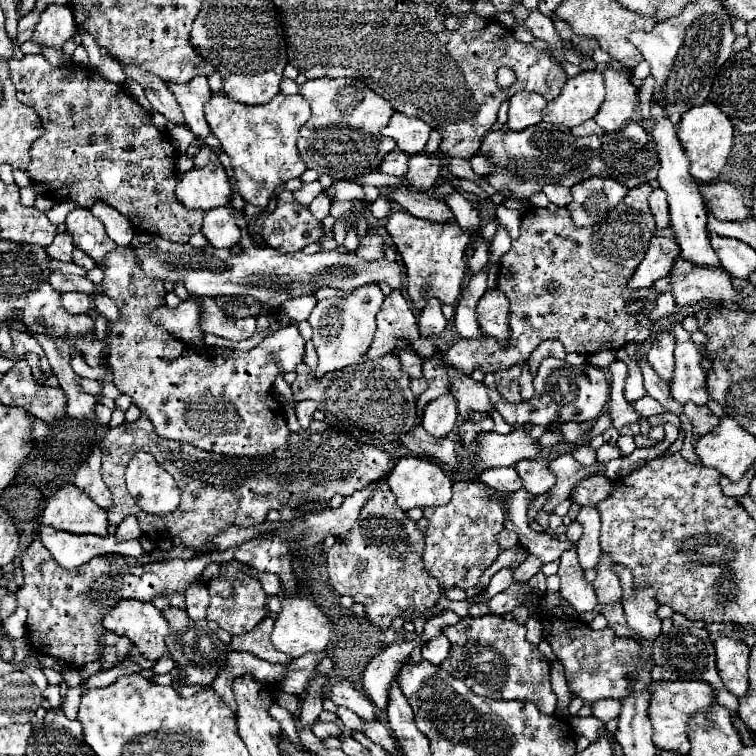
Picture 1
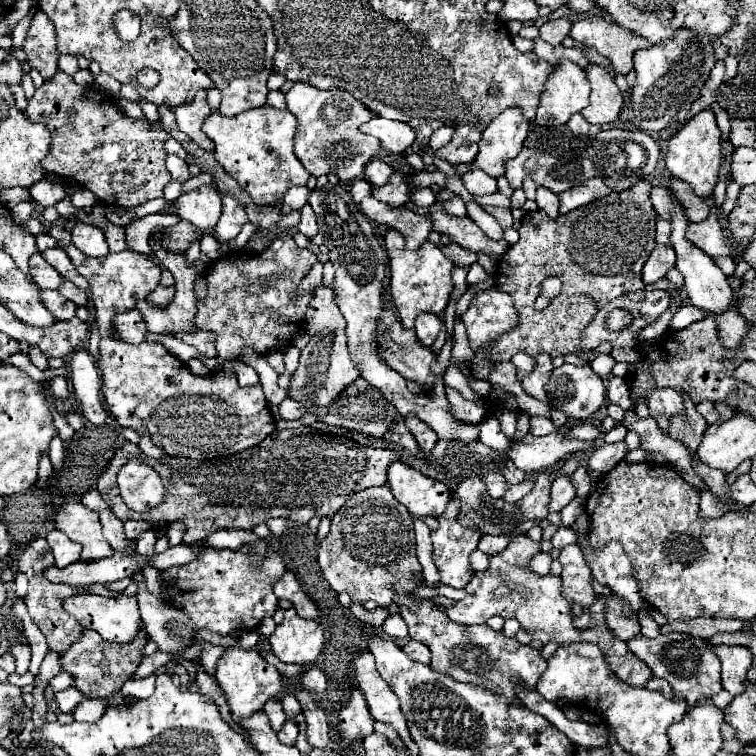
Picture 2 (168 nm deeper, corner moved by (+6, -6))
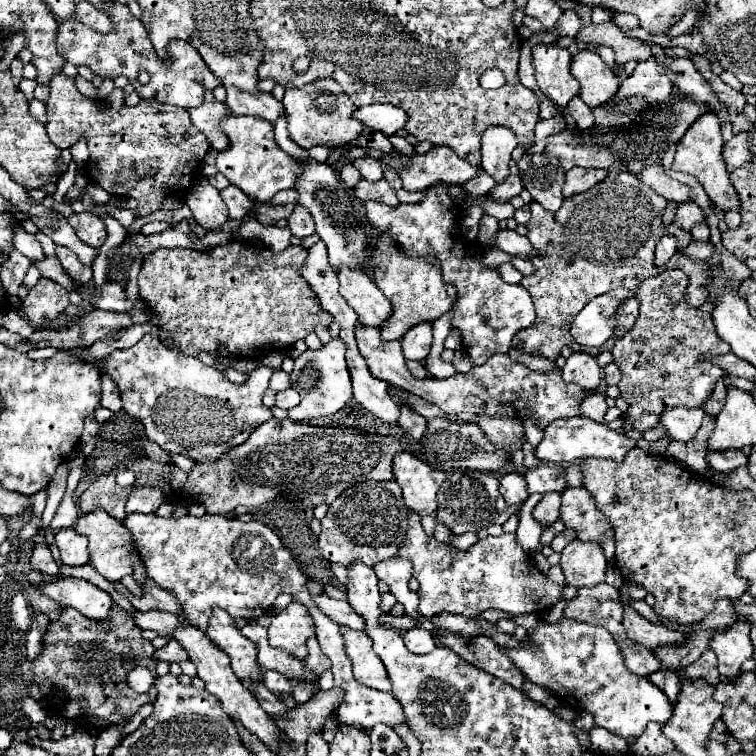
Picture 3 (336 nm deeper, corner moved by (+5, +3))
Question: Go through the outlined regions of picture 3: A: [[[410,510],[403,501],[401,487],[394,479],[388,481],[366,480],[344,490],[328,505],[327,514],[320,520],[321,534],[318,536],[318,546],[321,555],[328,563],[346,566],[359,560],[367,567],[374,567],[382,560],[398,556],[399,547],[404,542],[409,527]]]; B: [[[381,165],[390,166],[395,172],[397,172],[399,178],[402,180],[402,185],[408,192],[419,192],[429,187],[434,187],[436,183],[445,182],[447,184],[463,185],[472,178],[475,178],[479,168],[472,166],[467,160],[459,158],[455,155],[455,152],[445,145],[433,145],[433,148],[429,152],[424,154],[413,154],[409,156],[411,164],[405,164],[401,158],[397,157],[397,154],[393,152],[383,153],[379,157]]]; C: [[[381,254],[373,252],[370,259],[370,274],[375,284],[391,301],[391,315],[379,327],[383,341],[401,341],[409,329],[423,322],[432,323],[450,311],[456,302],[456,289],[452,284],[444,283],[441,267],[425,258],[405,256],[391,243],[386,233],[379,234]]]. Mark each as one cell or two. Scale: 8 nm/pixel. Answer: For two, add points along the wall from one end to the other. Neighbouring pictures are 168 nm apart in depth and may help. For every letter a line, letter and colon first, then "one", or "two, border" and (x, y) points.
A: one
B: one
C: one

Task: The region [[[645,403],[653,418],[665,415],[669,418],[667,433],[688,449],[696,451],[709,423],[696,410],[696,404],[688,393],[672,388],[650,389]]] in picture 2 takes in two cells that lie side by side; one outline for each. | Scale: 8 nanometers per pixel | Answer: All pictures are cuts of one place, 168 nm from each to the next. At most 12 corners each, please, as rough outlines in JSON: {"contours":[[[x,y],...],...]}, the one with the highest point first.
{"contours":[[[650,389],[645,403],[653,418],[684,412],[681,392]],[[681,392],[684,412],[669,418],[667,433],[696,451],[709,423]]]}

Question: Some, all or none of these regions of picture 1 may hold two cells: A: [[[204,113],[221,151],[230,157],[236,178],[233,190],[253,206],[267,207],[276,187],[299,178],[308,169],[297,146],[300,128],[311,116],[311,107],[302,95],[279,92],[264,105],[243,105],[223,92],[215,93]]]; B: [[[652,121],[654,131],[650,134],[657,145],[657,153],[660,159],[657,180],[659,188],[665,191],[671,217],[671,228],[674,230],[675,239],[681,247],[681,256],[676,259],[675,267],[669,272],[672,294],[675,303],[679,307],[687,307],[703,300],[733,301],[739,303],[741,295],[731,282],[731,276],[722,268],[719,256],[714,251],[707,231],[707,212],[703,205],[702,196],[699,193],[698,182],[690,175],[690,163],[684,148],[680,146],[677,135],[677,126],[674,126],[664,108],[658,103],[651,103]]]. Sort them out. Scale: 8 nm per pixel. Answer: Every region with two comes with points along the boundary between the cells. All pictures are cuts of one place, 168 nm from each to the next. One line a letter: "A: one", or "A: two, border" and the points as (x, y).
A: one
B: two, border (681, 256), (694, 265), (721, 268)

